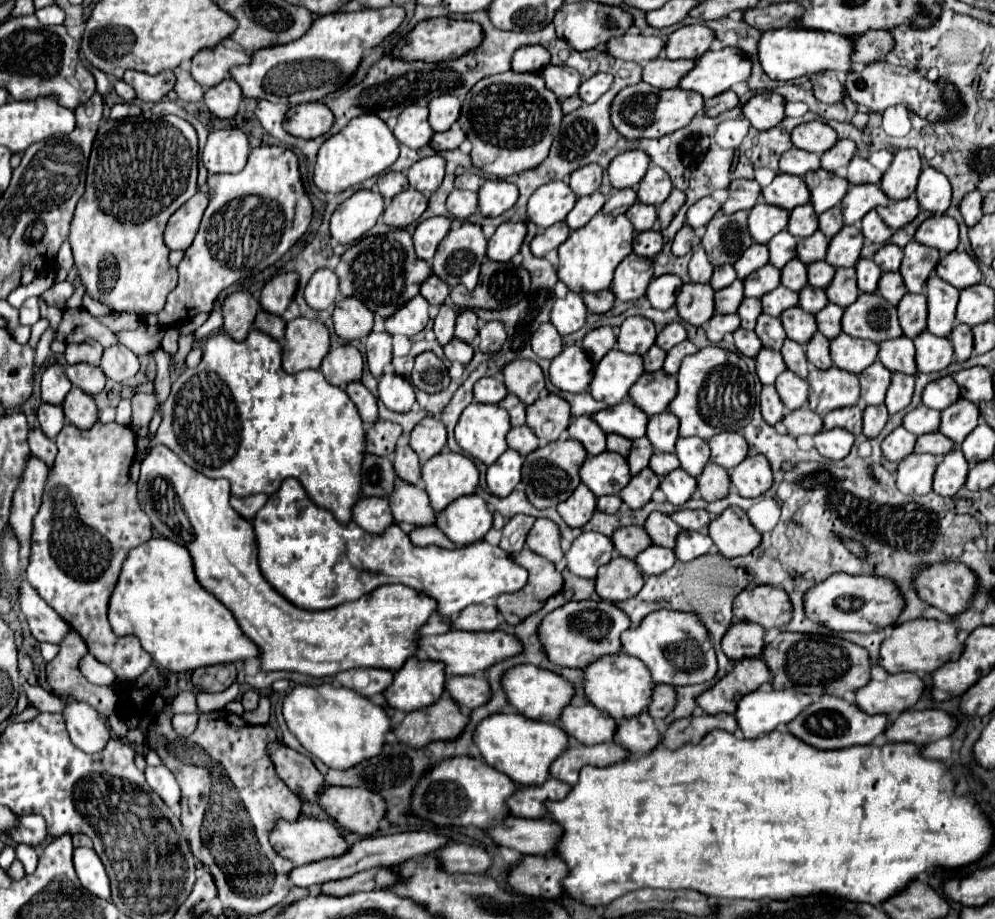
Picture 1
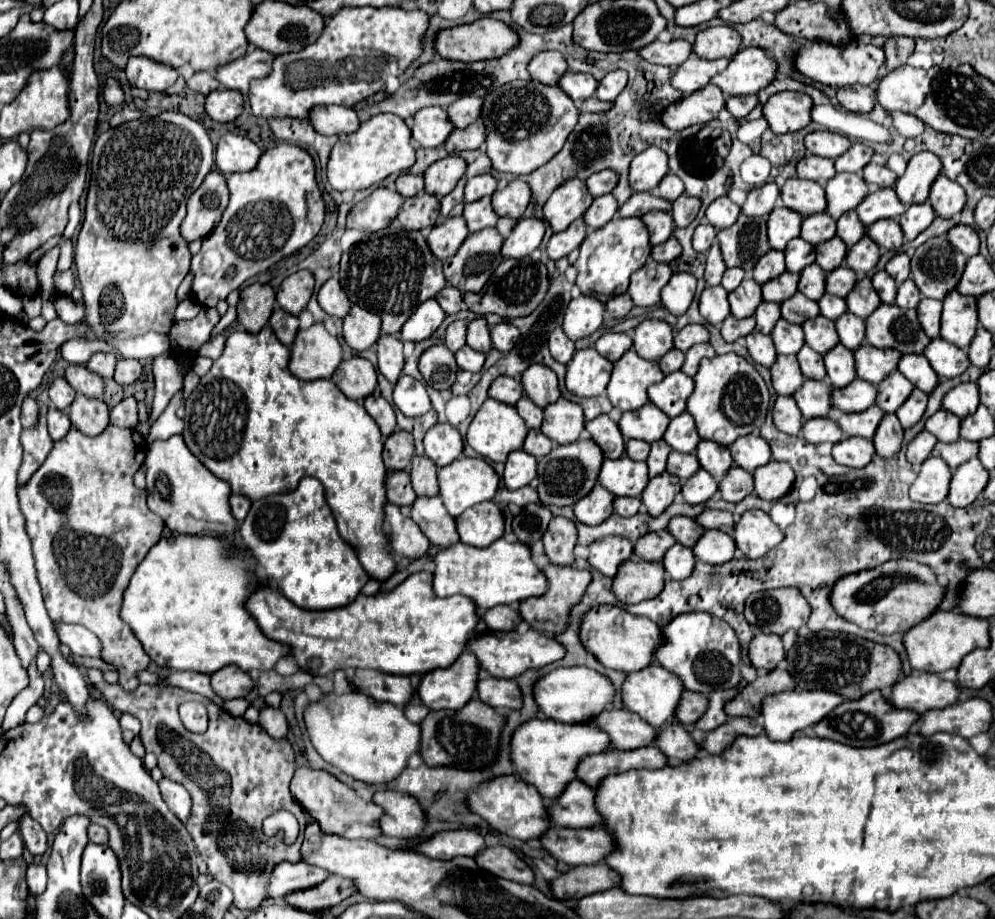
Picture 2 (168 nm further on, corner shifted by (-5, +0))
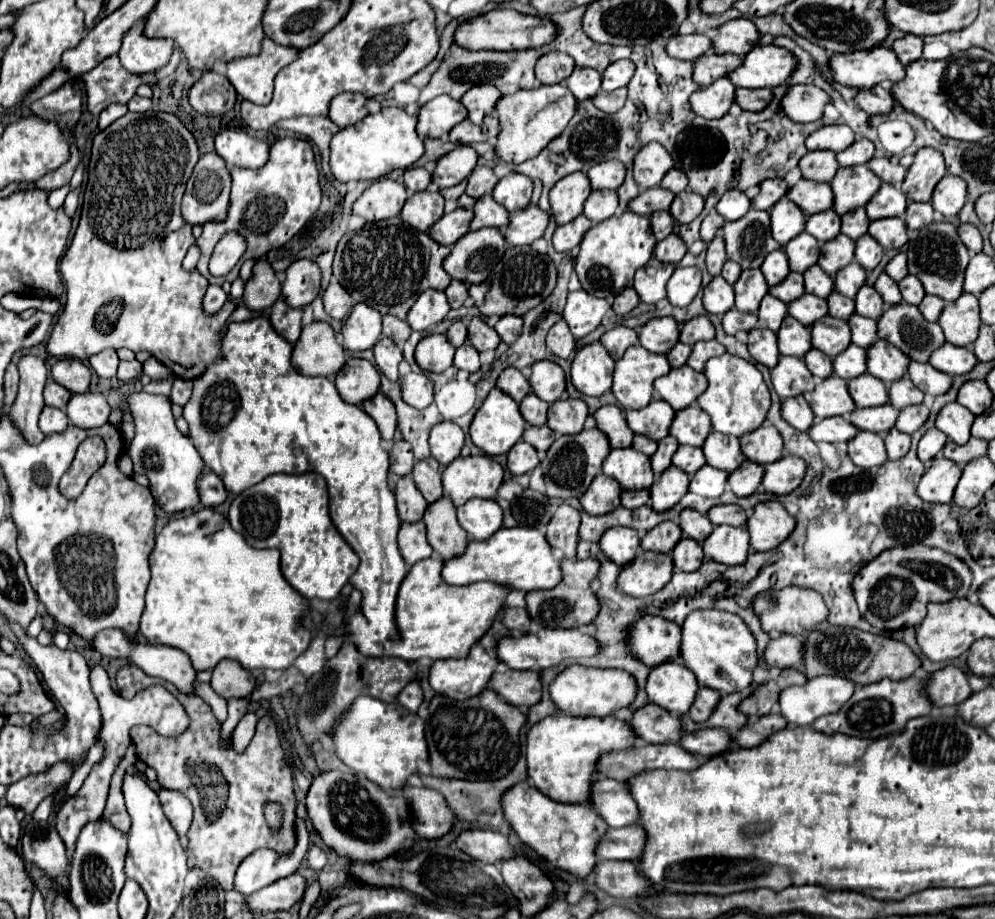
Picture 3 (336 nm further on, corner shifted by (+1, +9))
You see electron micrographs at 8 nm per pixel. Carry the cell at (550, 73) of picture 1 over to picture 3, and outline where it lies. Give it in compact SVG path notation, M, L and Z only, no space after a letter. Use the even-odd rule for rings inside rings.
M575 68L567 80L567 88L577 100L593 98L601 90L601 74L593 68Z

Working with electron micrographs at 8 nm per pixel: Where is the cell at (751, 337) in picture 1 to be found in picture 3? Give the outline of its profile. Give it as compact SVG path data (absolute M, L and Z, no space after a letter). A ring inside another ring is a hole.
M755 328L755 330L749 332L749 342L747 344L749 344L749 352L751 352L755 362L759 362L767 368L777 366L779 348L777 348L777 334L775 332Z

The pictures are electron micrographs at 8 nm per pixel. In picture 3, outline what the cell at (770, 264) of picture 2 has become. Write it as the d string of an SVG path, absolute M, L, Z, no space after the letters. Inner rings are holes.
M777 250L777 252L771 252L767 258L765 258L765 264L761 266L761 272L765 274L765 280L769 286L777 286L781 284L787 274L791 272L789 270L789 264L787 264L787 256L783 250Z

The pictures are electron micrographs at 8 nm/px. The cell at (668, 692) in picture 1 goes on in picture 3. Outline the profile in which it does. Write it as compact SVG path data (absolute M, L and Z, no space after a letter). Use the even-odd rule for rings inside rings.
M701 688L701 690L697 692L697 698L695 698L691 710L689 710L691 720L695 720L695 722L705 722L705 720L709 720L709 716L711 716L713 710L717 708L719 700L721 700L721 692L713 690L713 688Z

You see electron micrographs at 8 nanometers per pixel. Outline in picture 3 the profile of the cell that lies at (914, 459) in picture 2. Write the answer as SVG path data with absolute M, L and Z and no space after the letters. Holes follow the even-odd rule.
M937 428L927 430L927 434L921 438L919 448L917 448L919 458L921 458L923 462L933 460L933 458L943 450L943 446L947 444L947 440L949 440L949 438L947 438L941 430L937 430Z

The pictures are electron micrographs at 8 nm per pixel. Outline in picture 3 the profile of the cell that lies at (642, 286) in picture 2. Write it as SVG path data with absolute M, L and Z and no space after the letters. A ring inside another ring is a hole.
M657 258L651 260L645 268L637 270L633 288L641 296L641 302L645 304L657 304L659 300L667 298L667 282L677 266L673 264L661 264Z

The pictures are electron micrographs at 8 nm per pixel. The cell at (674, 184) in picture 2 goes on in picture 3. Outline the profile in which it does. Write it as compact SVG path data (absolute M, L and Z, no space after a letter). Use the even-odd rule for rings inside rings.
M671 168L671 170L667 172L667 176L663 178L661 186L663 186L665 190L671 190L673 194L679 194L679 192L687 190L687 174L681 172L681 170L677 170L677 168Z

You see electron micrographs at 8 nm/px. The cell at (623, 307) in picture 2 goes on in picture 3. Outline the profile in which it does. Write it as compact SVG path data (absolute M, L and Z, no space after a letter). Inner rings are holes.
M625 288L625 292L617 294L617 298L613 300L613 310L617 316L625 316L629 314L635 306L639 304L639 296L633 288Z

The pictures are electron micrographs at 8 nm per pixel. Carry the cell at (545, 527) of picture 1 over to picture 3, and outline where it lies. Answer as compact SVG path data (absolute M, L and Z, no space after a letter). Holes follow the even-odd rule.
M561 504L553 514L547 526L547 540L555 550L561 550L563 556L573 558L577 548L577 532L579 532L579 512L569 504Z

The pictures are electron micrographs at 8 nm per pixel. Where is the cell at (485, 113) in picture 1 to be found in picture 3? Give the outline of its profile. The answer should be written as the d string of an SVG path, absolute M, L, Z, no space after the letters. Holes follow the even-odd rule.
M565 84L539 86L531 90L519 90L515 94L505 94L495 108L501 120L501 132L495 146L497 158L509 164L521 164L529 158L535 158L553 138L565 130L575 114L575 108L577 100Z

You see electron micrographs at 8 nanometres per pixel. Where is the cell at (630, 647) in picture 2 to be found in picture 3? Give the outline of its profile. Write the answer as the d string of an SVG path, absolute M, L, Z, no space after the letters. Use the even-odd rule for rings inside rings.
M643 616L633 628L629 628L627 644L647 666L659 666L679 656L681 626L659 616Z

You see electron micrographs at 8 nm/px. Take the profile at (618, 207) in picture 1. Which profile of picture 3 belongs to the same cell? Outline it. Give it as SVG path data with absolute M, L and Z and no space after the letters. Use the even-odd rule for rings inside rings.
M657 186L657 188L649 188L649 190L641 192L635 200L631 200L629 210L649 218L653 212L669 210L673 198L675 198L675 194L669 192L669 190L665 190L665 188L661 188L661 186Z

